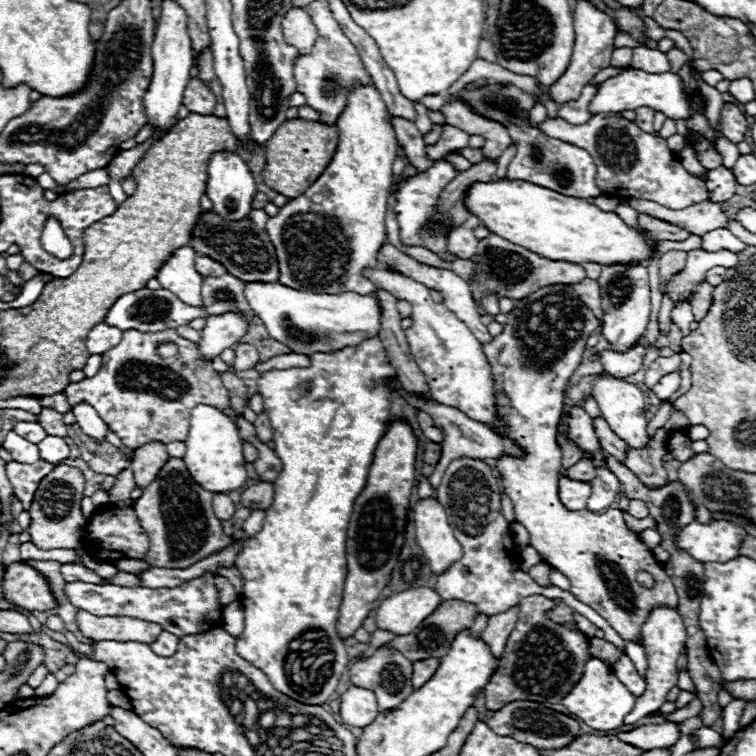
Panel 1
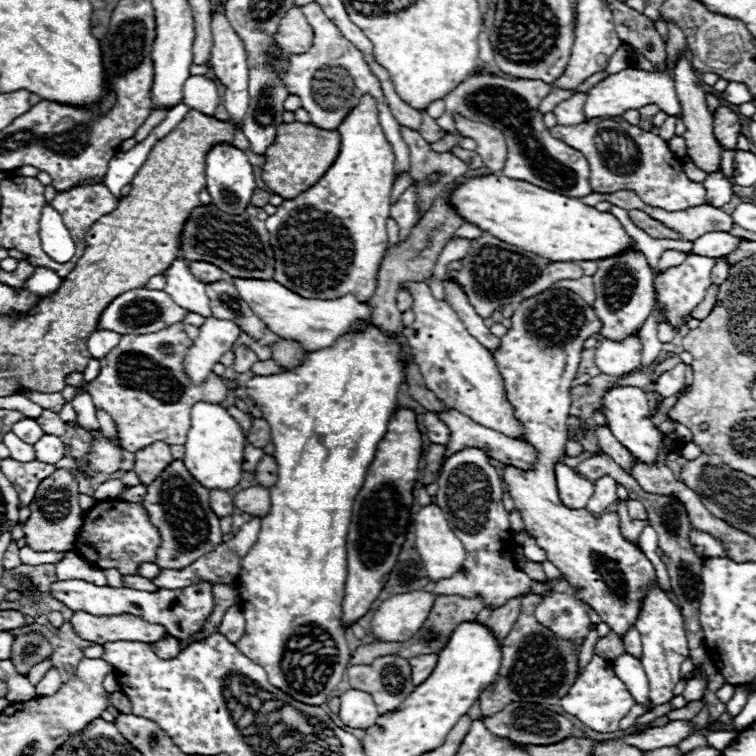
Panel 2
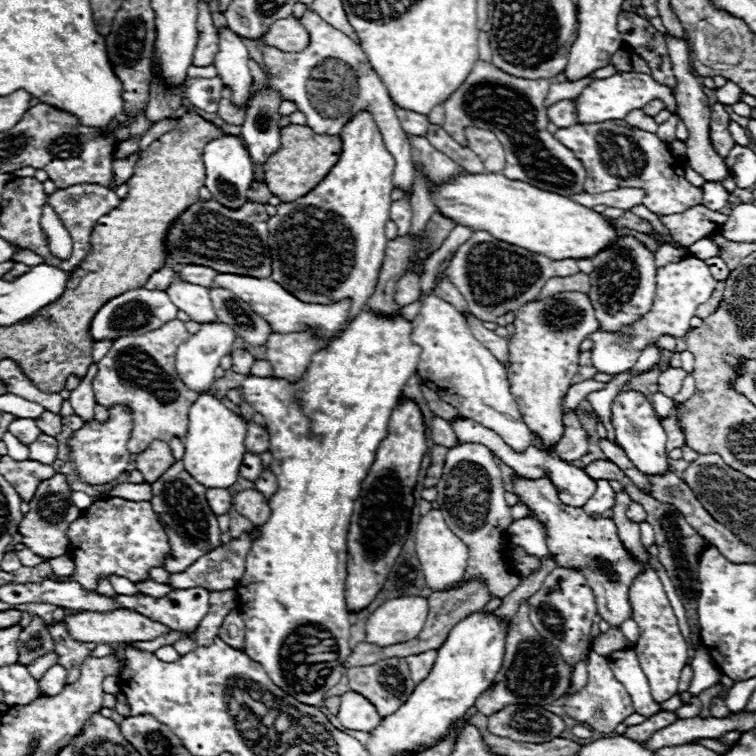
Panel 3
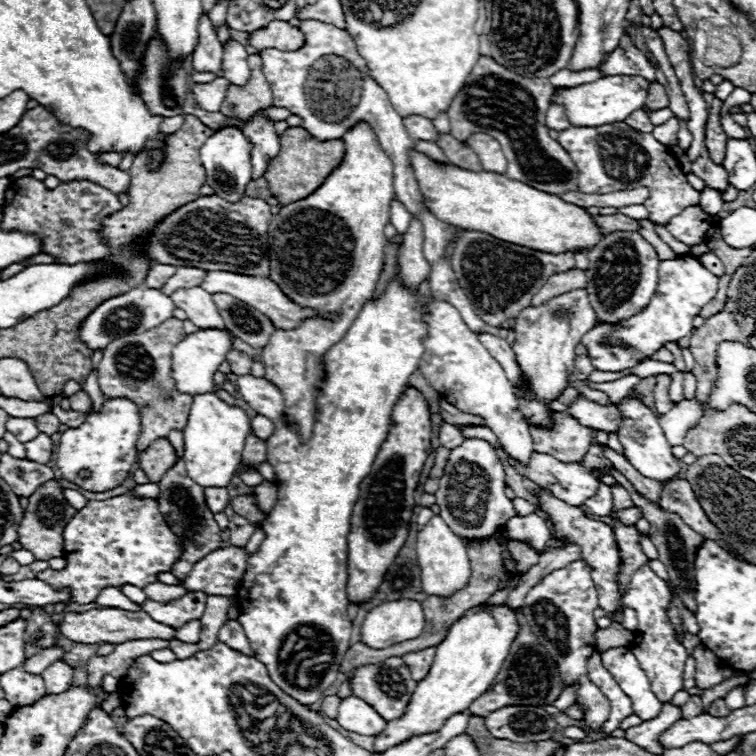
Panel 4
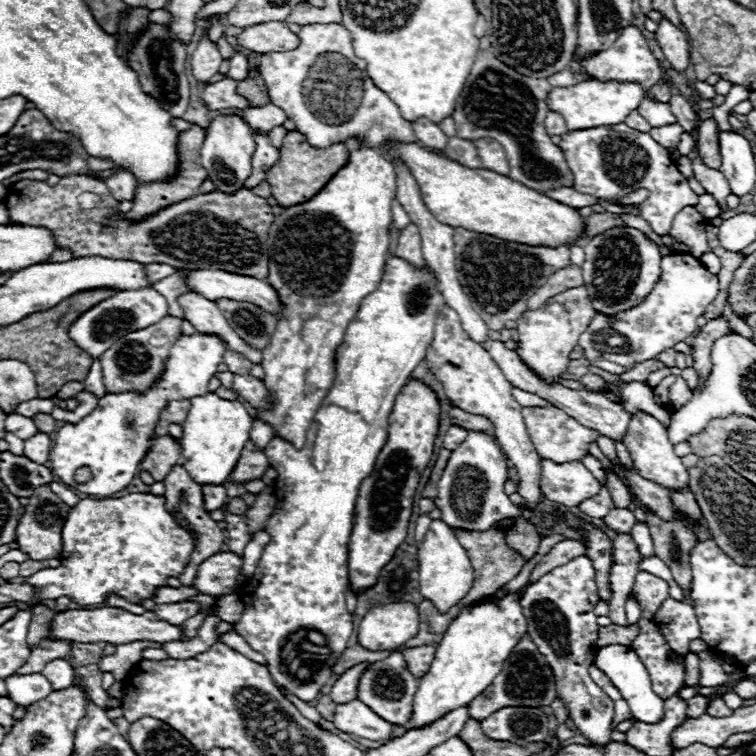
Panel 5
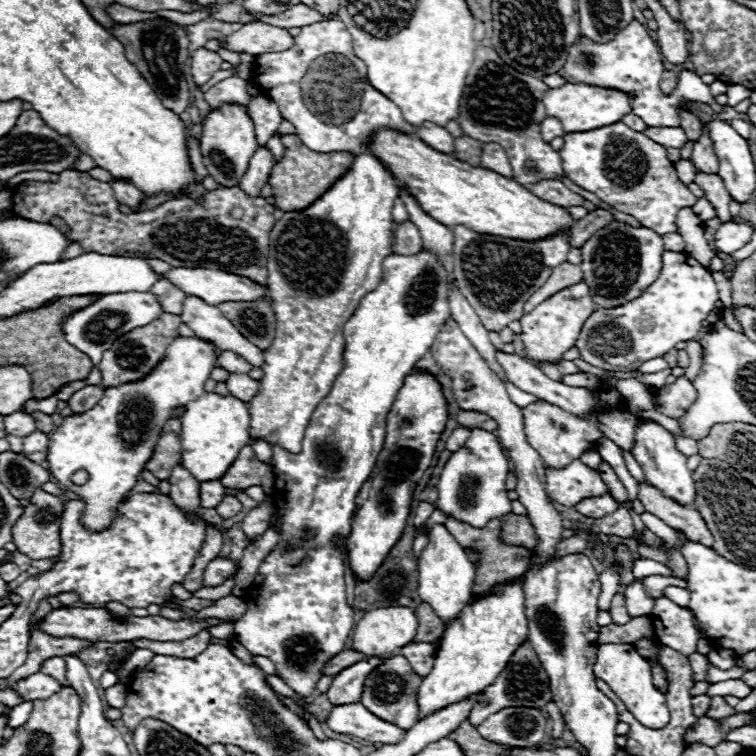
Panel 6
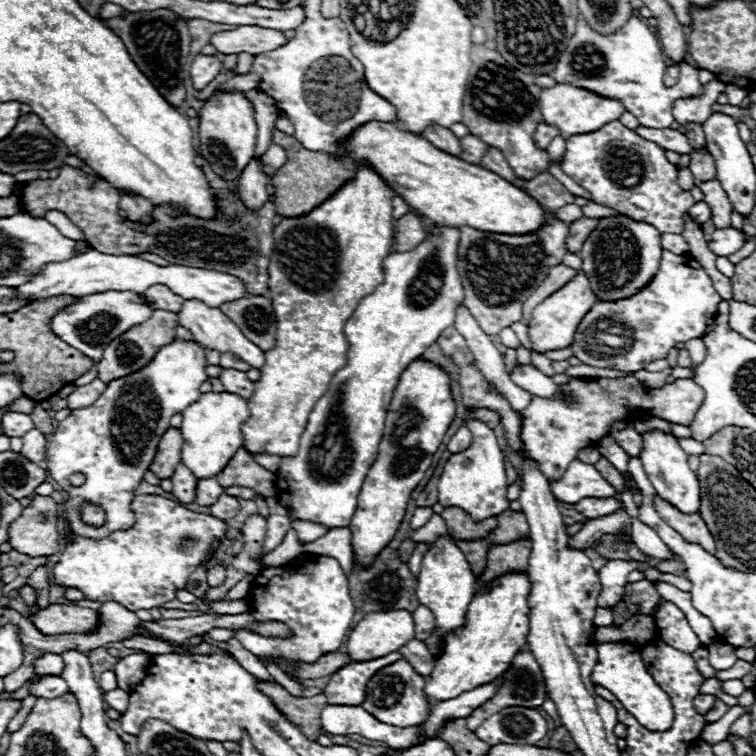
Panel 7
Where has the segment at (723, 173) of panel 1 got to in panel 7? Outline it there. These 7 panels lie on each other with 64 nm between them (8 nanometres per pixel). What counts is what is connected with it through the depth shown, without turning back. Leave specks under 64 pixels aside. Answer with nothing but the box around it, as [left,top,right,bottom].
[688,202,710,224]

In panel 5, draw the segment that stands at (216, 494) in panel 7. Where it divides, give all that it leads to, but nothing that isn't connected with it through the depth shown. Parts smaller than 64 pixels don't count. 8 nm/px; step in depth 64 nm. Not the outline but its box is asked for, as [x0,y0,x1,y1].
[202,484,228,510]

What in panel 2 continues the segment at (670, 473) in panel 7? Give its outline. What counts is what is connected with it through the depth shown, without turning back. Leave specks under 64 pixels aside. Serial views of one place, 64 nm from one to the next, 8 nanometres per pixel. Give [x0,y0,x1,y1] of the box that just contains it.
[602,386,664,464]

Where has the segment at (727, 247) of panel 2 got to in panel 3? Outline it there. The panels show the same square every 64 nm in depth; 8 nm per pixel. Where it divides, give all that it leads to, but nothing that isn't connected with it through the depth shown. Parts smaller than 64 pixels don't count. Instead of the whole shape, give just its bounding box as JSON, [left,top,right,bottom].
[690,236,718,258]

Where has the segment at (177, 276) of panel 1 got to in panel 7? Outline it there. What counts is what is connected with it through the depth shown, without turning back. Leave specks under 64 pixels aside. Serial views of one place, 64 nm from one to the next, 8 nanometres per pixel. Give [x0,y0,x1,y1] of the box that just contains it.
[178,300,266,368]

